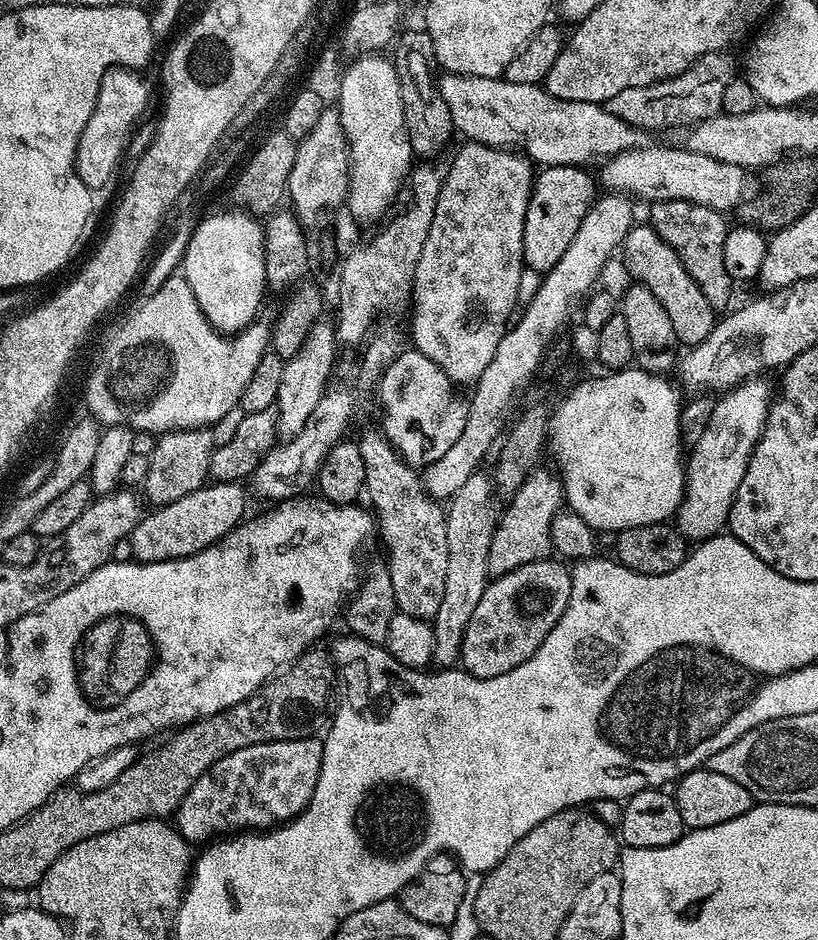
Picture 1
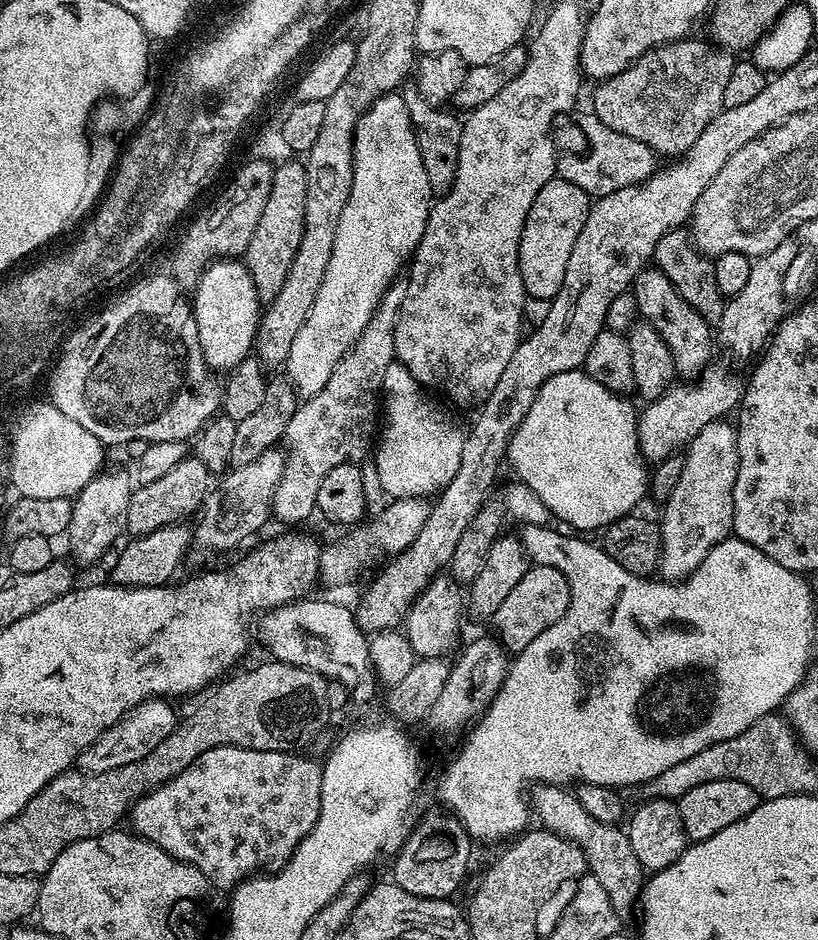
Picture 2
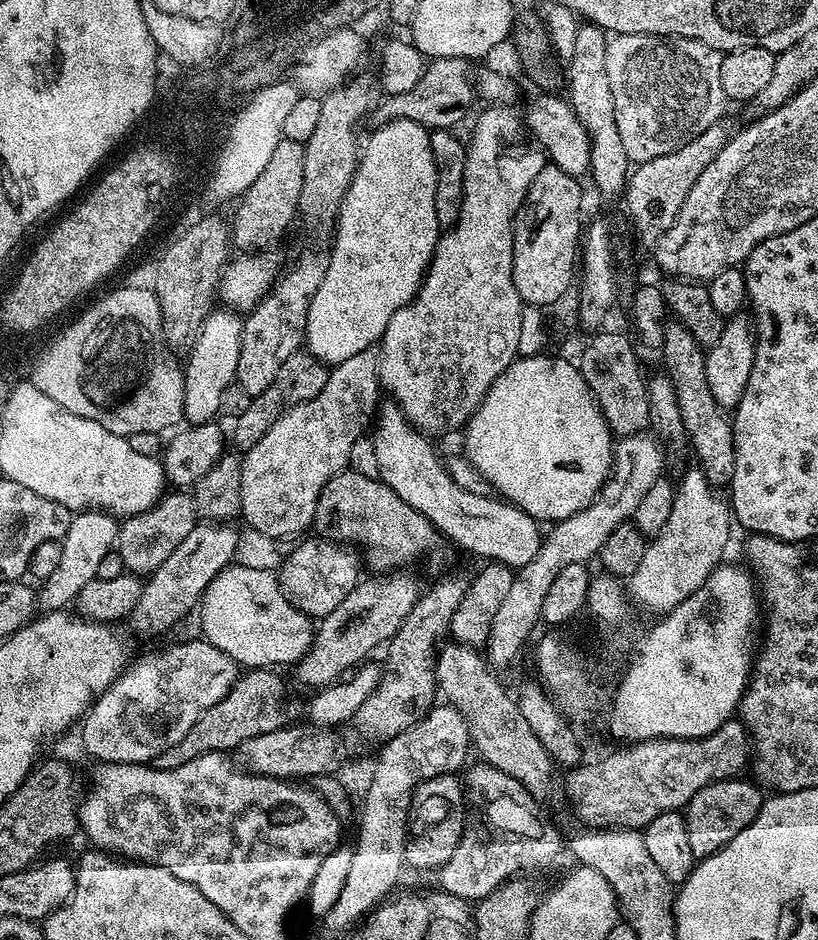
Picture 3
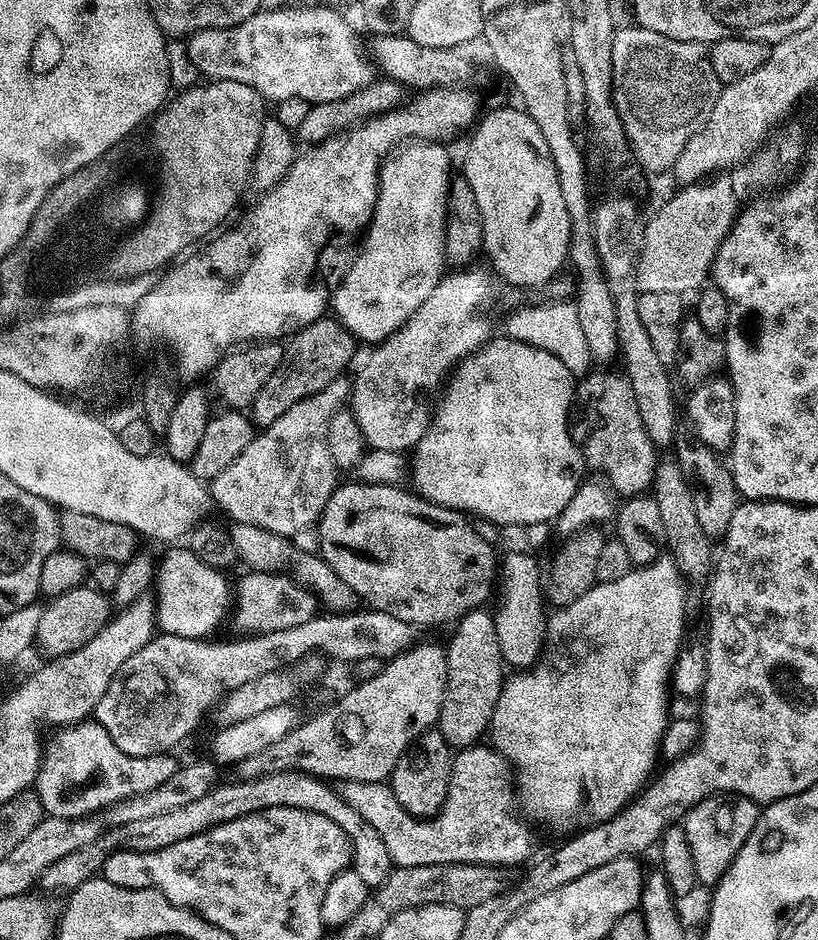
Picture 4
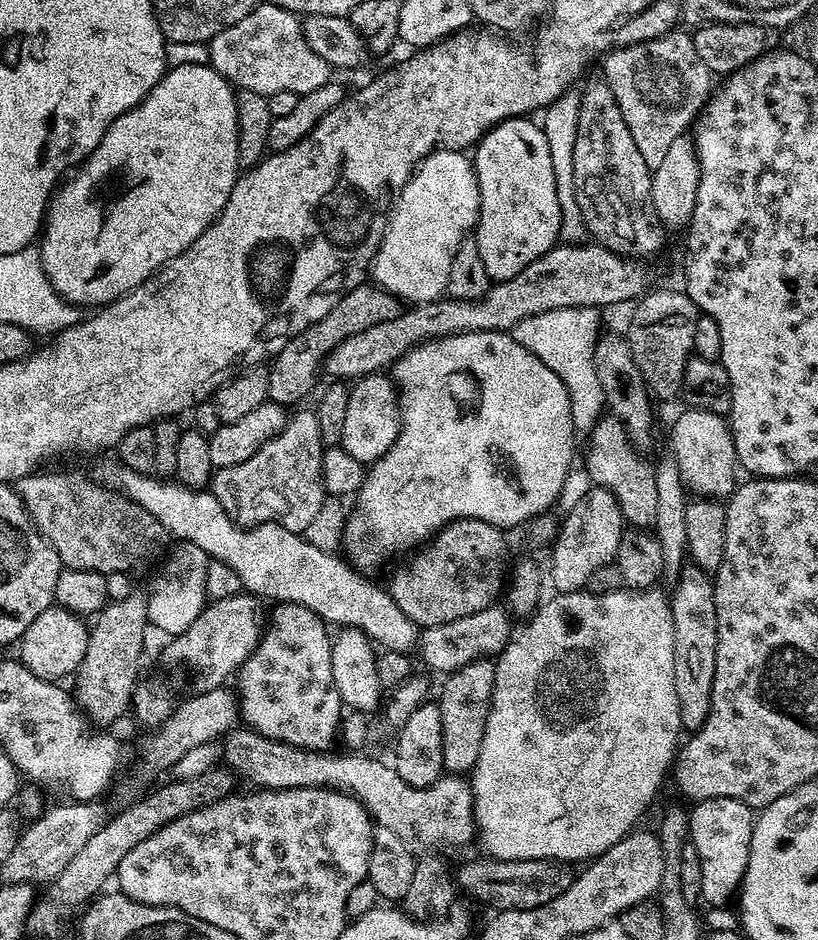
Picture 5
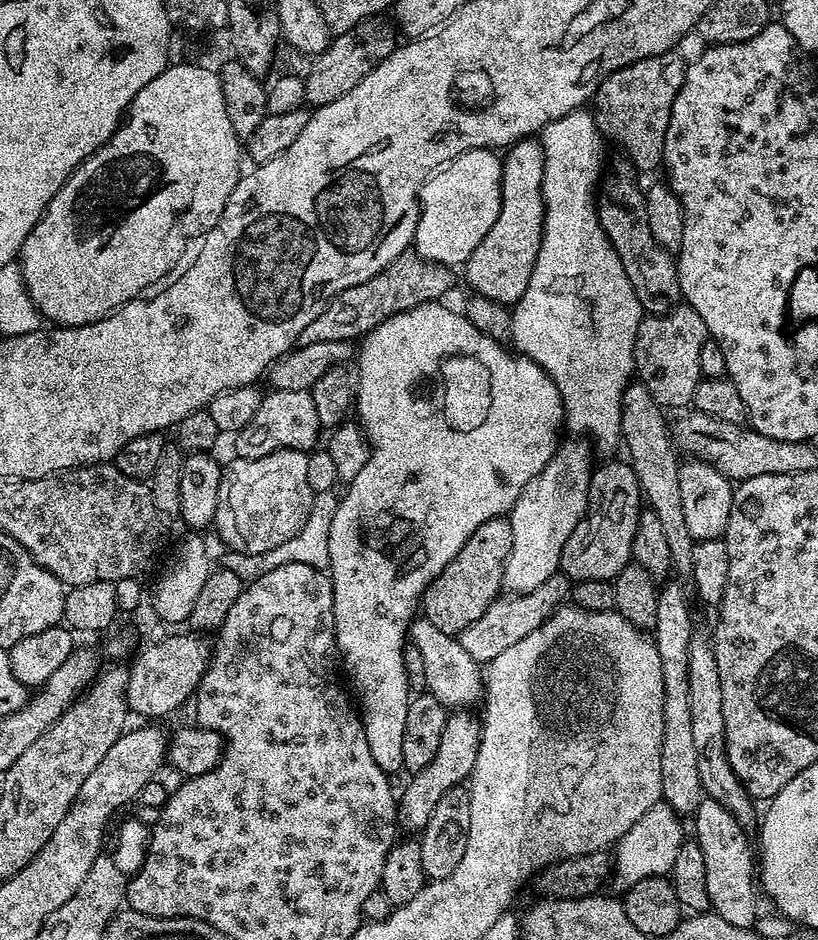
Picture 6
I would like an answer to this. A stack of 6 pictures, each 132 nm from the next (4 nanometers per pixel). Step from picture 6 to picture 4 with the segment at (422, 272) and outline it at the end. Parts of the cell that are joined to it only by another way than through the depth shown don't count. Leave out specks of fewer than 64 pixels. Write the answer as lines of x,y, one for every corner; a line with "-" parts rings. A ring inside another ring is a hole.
335,318
315,320
310,326
295,333
290,343
280,369
272,375
270,382
266,382
266,386
262,386
262,390
258,390
258,398
254,398
252,403
250,419
257,429
269,428
278,422
278,418
282,418
282,414
286,414
286,410
290,410
290,406
294,406
294,402
310,398
310,394
318,394
318,390
326,390
330,382
345,375
349,371
348,363
355,358
358,349
356,337
350,335

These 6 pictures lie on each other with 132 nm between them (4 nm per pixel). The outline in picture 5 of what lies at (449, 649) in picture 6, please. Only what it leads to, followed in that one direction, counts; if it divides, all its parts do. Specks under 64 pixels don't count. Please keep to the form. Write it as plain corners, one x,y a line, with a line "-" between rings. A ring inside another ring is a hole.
123,466
115,467
108,472
107,483
111,487
150,510
162,522
169,537
198,546
209,558
230,566
241,579
243,591
265,601
306,606
329,625
357,628
373,645
390,652
406,654
410,648
417,647
421,629
398,610
387,587
371,584
337,553
310,546
305,536
286,530
281,524
242,528
222,510
222,502
218,502
211,490
187,488
172,478
157,478

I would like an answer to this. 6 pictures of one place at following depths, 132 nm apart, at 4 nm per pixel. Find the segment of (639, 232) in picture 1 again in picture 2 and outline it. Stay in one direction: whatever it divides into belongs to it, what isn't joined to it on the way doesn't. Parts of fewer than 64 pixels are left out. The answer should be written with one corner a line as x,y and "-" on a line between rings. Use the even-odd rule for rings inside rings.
655,266
643,268
636,276
636,283
632,285
632,296
636,299
637,313
642,317
643,323
654,326
666,346
670,346
670,354
674,354
674,366
677,377
695,378
708,367
714,348
714,328
674,290
674,282
666,278

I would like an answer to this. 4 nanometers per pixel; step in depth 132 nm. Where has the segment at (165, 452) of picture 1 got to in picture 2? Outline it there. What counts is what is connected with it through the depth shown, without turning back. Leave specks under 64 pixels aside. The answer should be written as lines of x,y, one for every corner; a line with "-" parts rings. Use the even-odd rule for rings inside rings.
195,454
185,456
178,466
173,466
162,478
154,482
133,487
130,506
126,510
127,531
132,536
145,536
162,526
170,526
187,521
188,515
199,513
204,507
204,499
214,484
213,473
209,472

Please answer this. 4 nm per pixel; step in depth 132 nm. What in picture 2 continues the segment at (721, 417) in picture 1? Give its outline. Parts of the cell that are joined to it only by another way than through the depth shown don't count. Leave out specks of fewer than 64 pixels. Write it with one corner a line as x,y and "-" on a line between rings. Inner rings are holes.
727,419
702,426
702,430
683,453
683,458
678,486
674,486
674,494
663,501
664,520
659,521
662,554
658,572
668,582
684,580
694,570
698,570
708,551
733,535
734,478
738,474
735,427

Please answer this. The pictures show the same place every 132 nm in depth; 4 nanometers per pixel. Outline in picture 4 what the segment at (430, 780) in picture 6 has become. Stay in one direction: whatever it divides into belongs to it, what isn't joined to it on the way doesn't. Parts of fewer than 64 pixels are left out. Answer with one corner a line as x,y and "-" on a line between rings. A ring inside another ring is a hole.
487,607
467,612
455,621
452,630
452,641
446,644
448,673
438,730
449,745
462,749
477,743
483,737
480,735
489,731
496,703
504,689
506,665
495,634
495,618

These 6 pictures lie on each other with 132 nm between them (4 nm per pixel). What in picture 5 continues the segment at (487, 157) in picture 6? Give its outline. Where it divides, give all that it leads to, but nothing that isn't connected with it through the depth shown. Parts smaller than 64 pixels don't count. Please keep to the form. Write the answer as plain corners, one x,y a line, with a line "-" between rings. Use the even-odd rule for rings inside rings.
442,148
431,152
426,159
416,165
412,176
404,183
390,209
386,227
380,238
380,249
376,251
370,269
375,287
384,288
401,302
409,300
407,303
412,306
441,299
448,290
446,278
450,278
454,250
458,250
460,243
469,239
479,217
480,191
471,159
463,151
451,152

